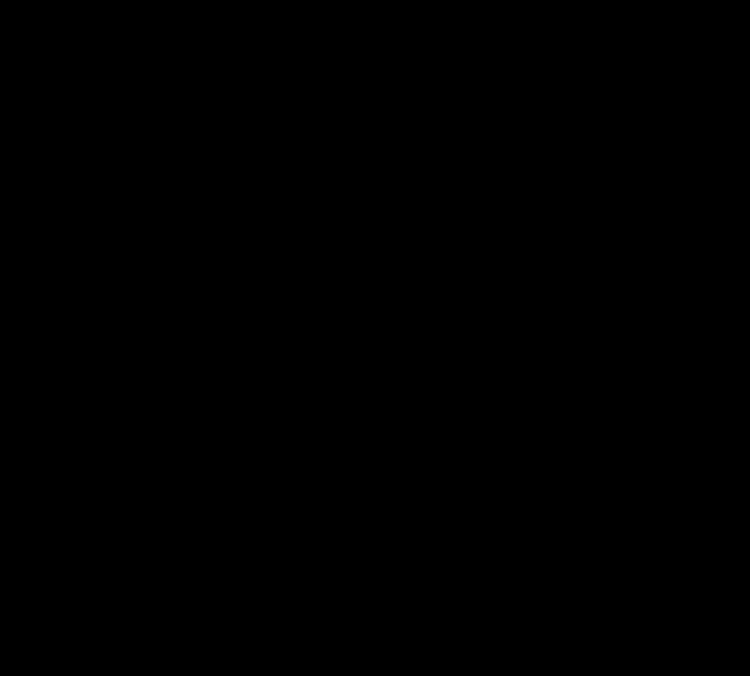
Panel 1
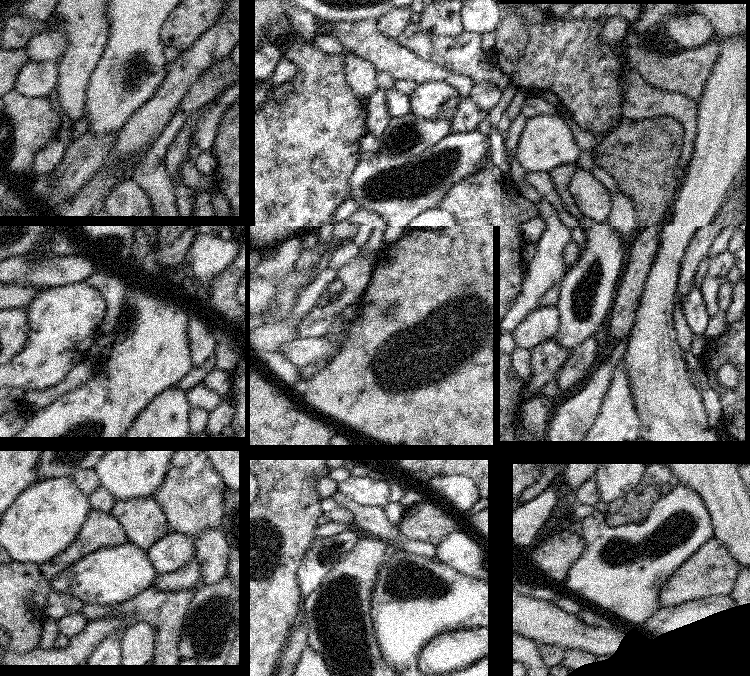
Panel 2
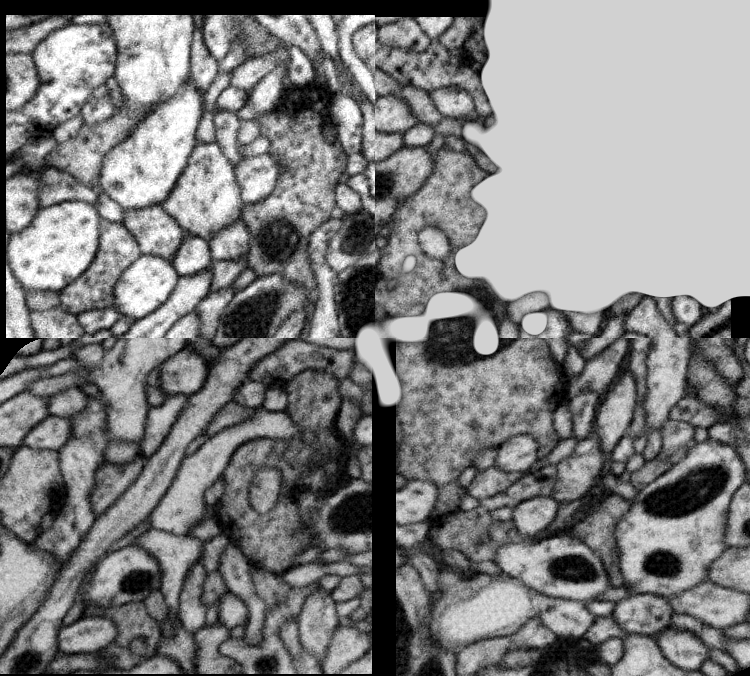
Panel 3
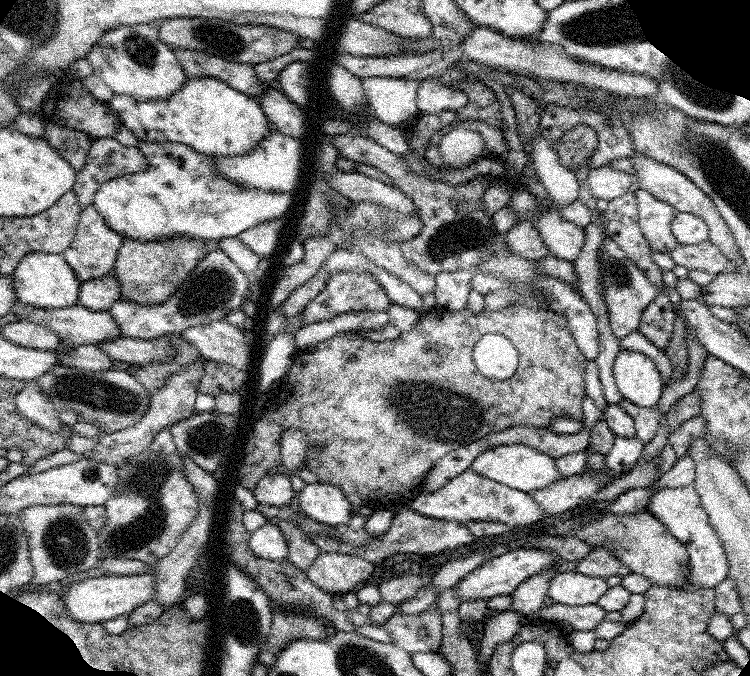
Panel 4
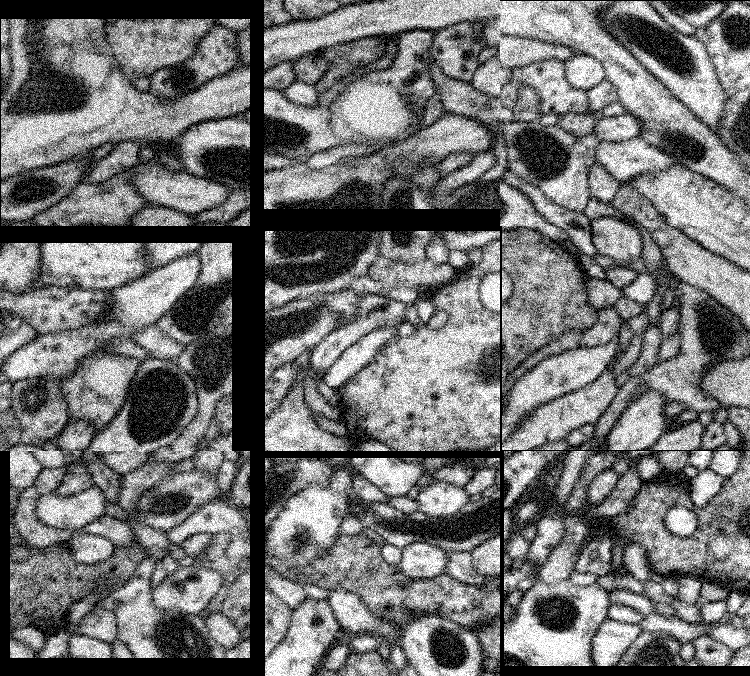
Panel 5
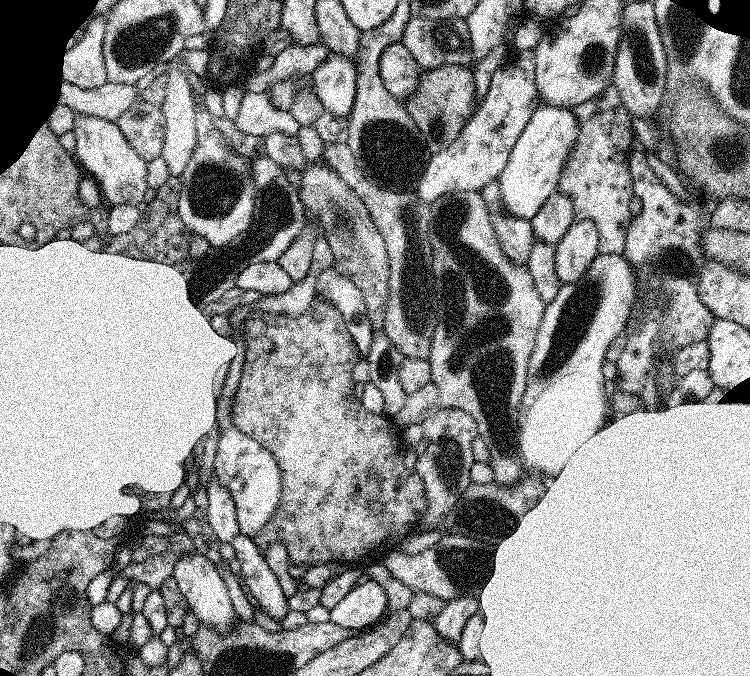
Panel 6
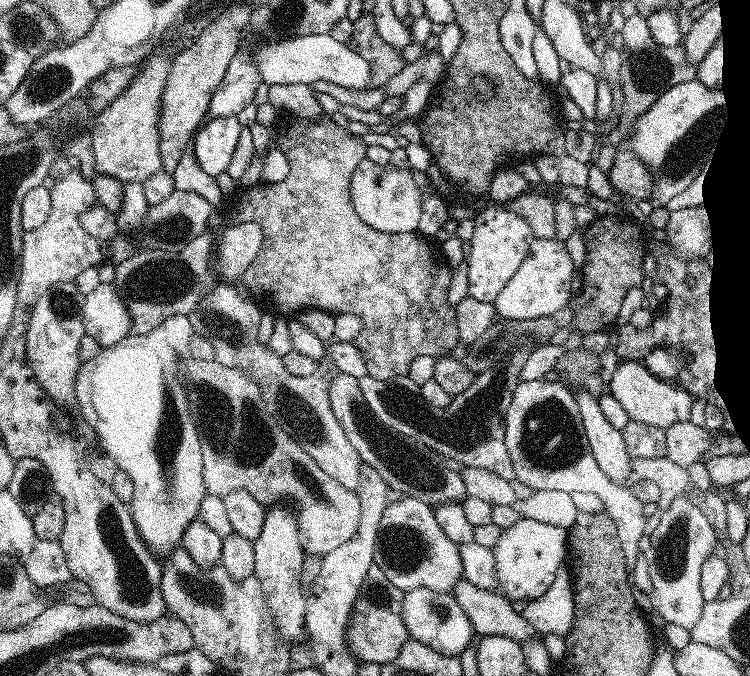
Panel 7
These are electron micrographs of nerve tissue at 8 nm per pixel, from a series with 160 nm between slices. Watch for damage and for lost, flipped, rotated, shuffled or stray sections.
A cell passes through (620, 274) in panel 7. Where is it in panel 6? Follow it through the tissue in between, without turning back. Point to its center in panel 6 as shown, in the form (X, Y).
(158, 239)

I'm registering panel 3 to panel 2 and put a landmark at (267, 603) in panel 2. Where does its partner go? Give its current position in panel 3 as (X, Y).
(290, 295)

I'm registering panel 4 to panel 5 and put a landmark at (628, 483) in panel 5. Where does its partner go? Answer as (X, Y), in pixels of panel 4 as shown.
(505, 608)

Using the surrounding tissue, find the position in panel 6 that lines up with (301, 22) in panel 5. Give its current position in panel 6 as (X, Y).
(676, 376)

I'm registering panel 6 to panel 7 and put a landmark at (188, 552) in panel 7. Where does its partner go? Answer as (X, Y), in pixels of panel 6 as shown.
(585, 266)

